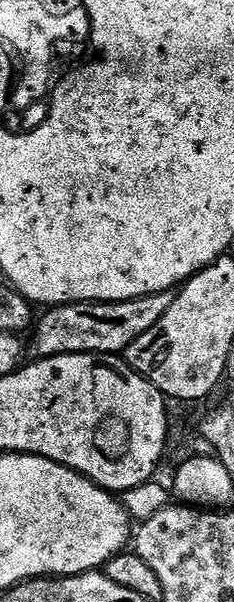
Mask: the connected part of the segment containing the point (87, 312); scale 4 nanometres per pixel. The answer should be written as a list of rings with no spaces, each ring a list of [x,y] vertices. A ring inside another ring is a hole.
[[[167,289],[161,293],[155,293],[149,297],[139,297],[129,301],[80,301],[77,305],[58,305],[47,310],[48,313],[36,325],[36,334],[30,341],[30,349],[36,352],[37,358],[57,357],[67,353],[110,353],[113,355],[123,354],[138,339],[138,335],[146,335],[166,311],[170,311],[170,303],[174,303],[176,289]]]

